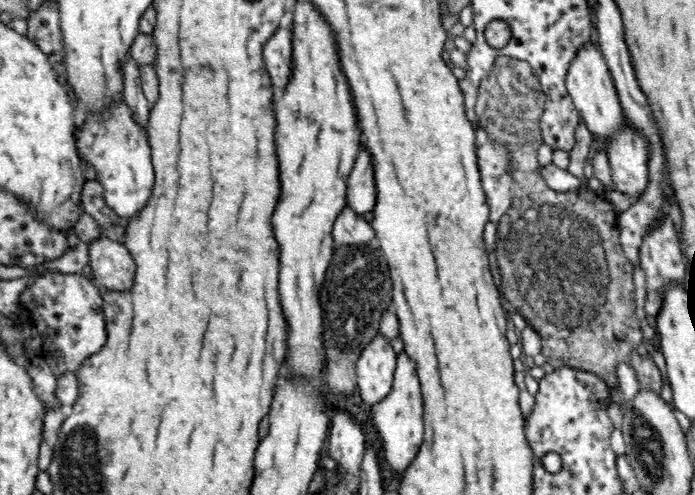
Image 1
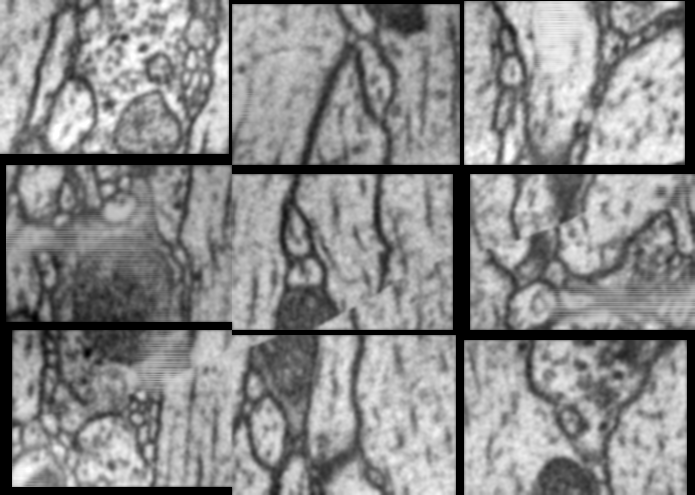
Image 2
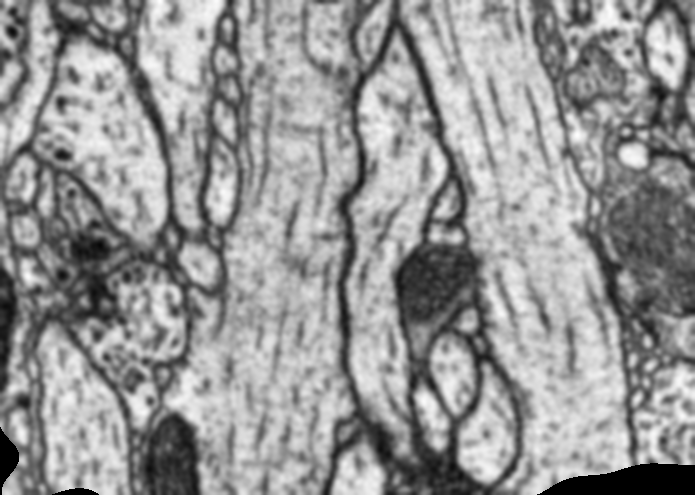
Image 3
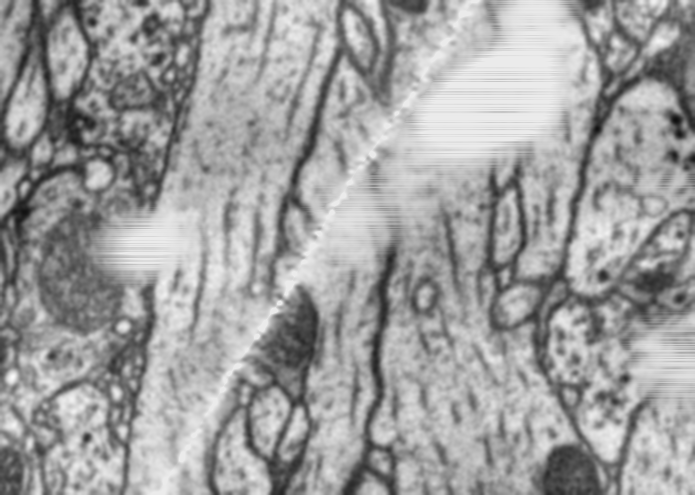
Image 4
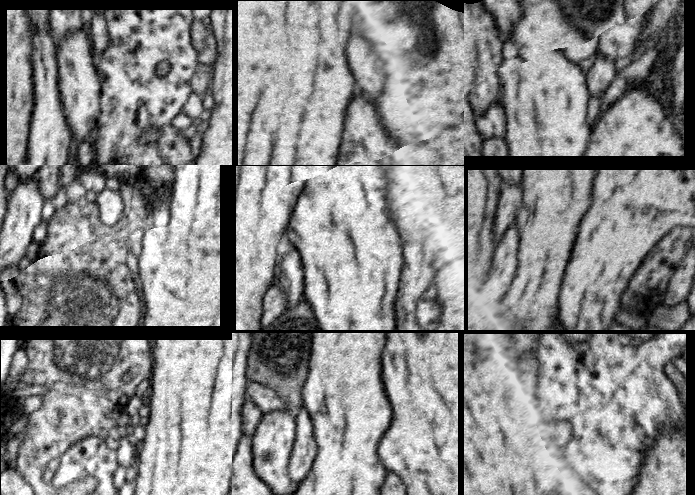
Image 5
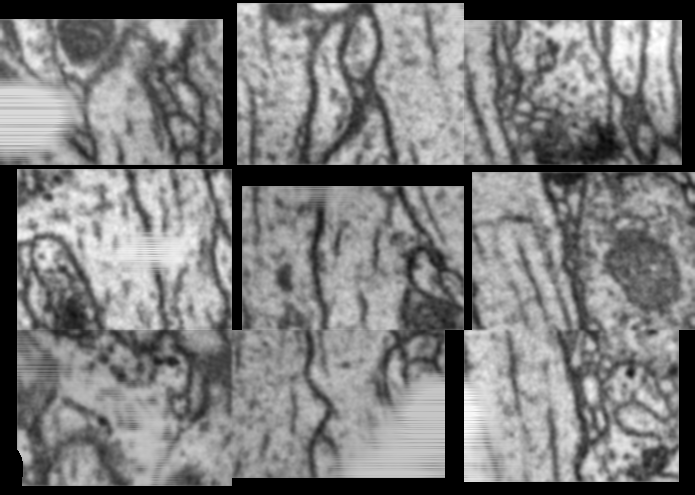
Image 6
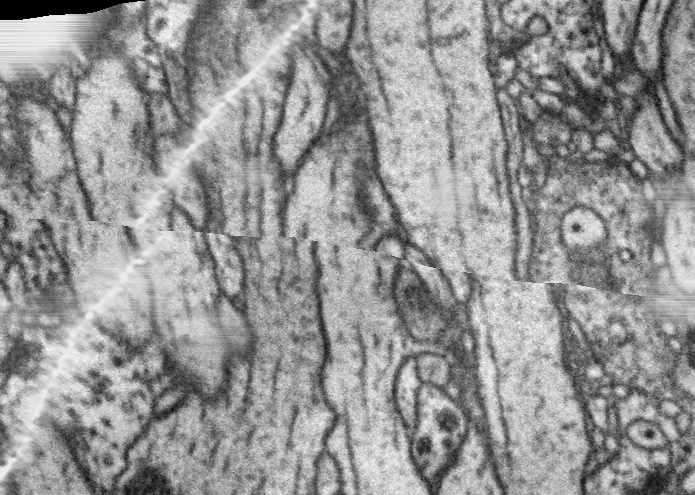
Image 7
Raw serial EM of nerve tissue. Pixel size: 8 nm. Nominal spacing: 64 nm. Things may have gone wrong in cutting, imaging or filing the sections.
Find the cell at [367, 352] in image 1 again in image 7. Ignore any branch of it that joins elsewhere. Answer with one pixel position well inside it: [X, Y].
[442, 424]

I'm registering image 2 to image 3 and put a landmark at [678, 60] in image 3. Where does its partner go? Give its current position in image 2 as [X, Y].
[62, 115]

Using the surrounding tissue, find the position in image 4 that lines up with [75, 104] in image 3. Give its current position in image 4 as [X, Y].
[666, 138]

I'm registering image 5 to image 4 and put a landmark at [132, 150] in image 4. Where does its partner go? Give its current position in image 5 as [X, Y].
[138, 182]

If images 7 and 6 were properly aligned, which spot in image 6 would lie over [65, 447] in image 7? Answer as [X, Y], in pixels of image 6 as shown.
[100, 478]

